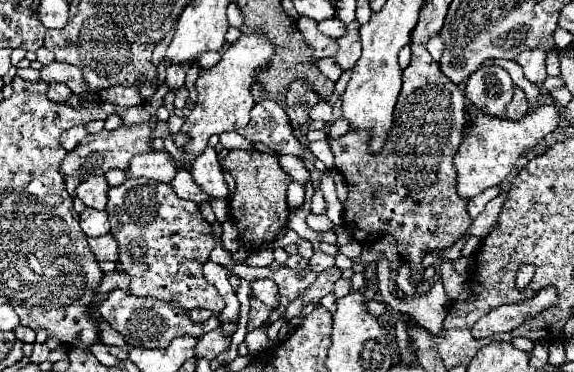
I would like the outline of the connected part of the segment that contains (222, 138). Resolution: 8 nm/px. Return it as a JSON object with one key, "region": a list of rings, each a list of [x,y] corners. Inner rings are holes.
{"region":[[[229,131],[229,133],[223,133],[219,135],[219,143],[227,149],[245,149],[245,151],[251,151],[253,149],[253,143],[243,139],[237,131]]]}

